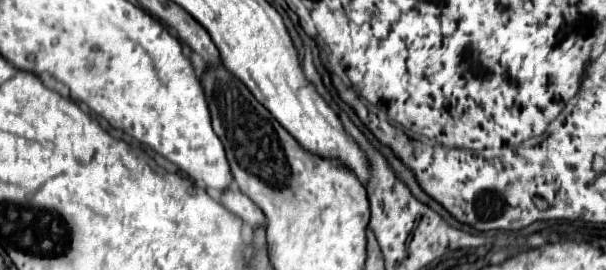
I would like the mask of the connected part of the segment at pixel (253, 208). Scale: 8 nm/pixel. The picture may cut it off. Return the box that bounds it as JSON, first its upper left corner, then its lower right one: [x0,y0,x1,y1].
[223,187,265,229]

